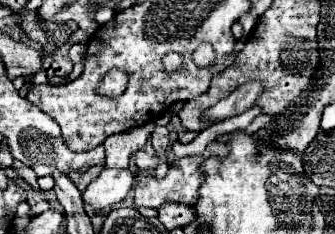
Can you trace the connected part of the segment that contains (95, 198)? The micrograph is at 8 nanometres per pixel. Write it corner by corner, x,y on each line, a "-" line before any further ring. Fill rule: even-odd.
129,167
103,169
101,175
87,187
87,191
83,193
83,199
93,209
111,207
127,197
127,193
135,185
137,177
139,177
139,169
135,169
135,171
131,171

